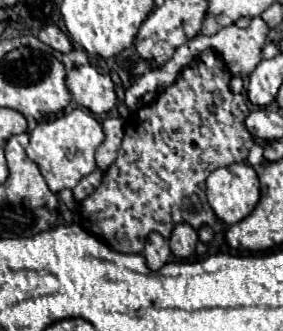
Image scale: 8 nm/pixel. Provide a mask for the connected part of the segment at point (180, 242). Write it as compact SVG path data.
M178 223L170 235L170 249L178 259L188 259L196 251L198 233L188 223Z

